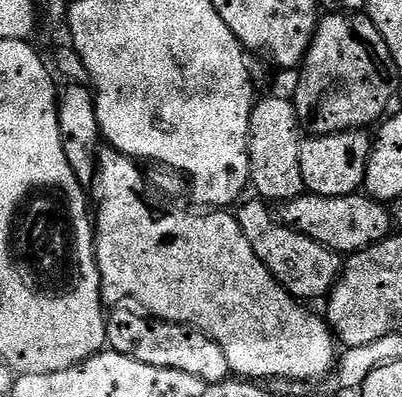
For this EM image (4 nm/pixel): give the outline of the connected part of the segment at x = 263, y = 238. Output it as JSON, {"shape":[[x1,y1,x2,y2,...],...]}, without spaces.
{"shape":[[254,199,249,201,248,204,246,202,240,203,237,208,237,219,241,226,241,234,245,234,249,246,253,246,253,254,257,254,257,258,261,258,261,262,267,267,269,274,273,274,273,278,277,283,289,295,294,296,296,300,311,302,307,300,321,299,320,301,322,301,339,280,339,274,343,271,345,263,344,257,340,253,331,251,330,248,321,246,321,242,313,242,313,238,301,234,296,228,287,227,276,213,274,216,267,209,270,207,262,199]]}

